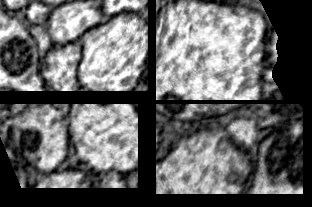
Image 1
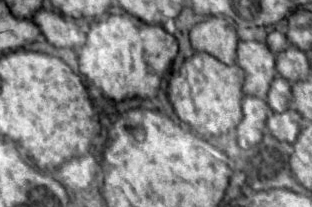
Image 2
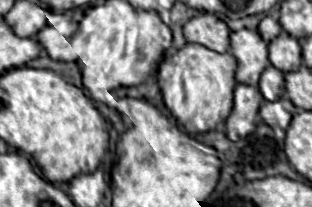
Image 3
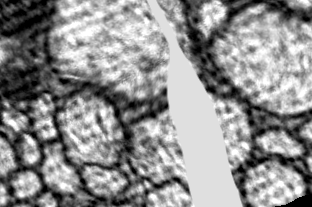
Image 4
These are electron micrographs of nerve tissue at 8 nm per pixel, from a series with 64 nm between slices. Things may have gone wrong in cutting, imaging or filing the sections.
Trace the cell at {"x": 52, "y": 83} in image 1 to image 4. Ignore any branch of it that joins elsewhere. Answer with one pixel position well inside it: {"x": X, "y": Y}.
{"x": 107, "y": 182}

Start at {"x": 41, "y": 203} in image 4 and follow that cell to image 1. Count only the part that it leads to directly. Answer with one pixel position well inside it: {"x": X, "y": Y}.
{"x": 37, "y": 11}

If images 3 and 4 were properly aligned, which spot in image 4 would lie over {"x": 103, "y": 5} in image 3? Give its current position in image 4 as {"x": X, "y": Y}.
{"x": 241, "y": 164}

